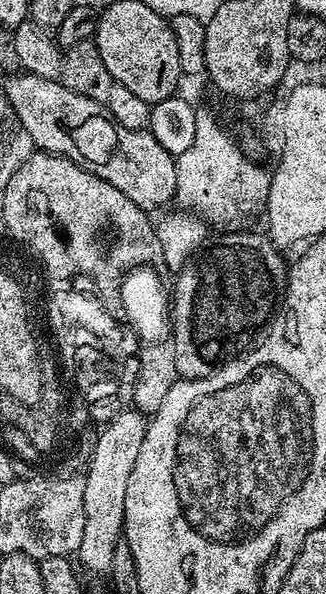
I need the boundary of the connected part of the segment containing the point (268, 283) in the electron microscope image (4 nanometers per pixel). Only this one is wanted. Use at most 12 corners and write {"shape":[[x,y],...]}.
{"shape":[[221,232],[175,274],[180,379],[247,350],[289,266],[267,236]]}

